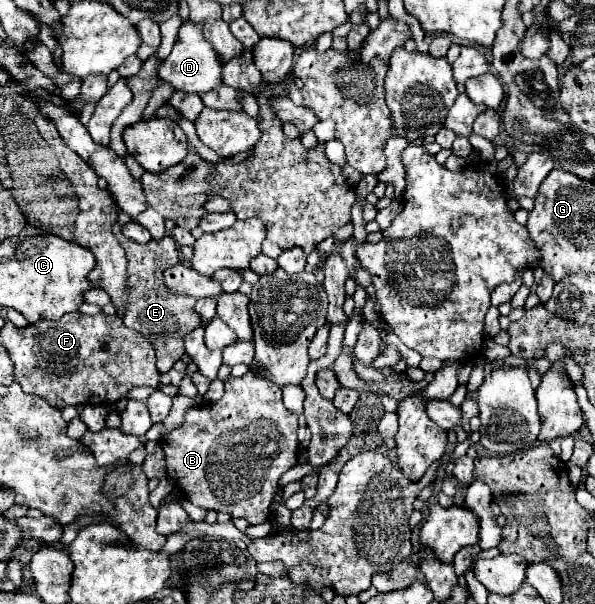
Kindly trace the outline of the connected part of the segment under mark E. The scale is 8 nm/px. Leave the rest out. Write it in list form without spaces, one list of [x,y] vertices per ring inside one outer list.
[[[120,212],[118,222],[112,228],[114,236],[126,250],[126,258],[128,258],[128,280],[126,280],[128,282],[128,304],[122,314],[122,322],[152,342],[152,346],[156,350],[158,370],[168,372],[172,368],[172,364],[176,360],[180,360],[180,356],[184,354],[182,336],[200,326],[200,316],[194,310],[194,304],[196,304],[194,298],[178,296],[178,294],[170,292],[164,284],[164,270],[172,268],[174,264],[180,262],[180,250],[178,250],[174,238],[164,236],[160,242],[150,240],[148,244],[136,244],[134,240],[124,238],[124,234],[121,232],[122,226],[130,220],[131,218],[126,213]]]

